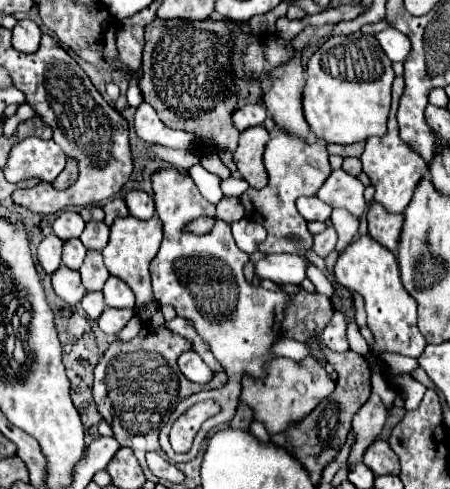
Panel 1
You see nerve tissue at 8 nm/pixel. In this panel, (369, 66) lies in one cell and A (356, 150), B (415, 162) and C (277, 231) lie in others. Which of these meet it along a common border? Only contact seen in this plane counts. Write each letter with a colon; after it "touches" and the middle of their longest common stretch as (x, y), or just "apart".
A: touches (346, 144)
B: touches (388, 113)
C: touches (320, 138)

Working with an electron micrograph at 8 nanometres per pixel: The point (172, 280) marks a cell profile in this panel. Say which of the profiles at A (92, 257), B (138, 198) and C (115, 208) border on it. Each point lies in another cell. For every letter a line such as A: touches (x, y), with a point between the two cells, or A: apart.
A: apart
B: touches (154, 204)
C: apart

